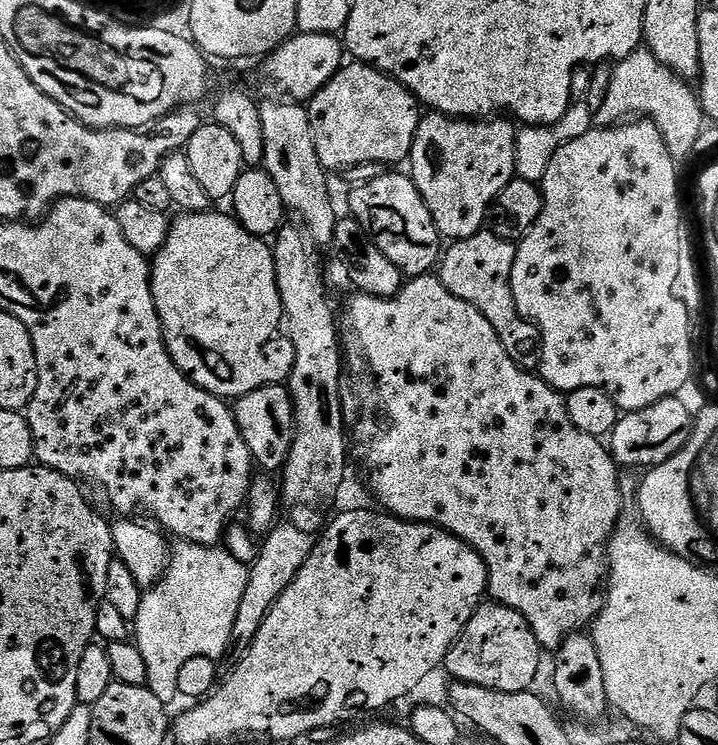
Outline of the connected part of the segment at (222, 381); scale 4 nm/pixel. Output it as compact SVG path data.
M217 210L207 212L186 212L171 221L168 237L162 246L162 250L151 257L152 293L154 294L154 306L160 315L160 321L164 327L164 341L168 347L170 358L189 376L202 390L221 398L239 398L250 394L254 390L262 390L262 386L271 384L284 384L294 366L294 346L292 339L288 337L282 325L285 323L282 298L278 294L278 282L274 270L274 258L272 248L267 239L250 234L236 221L235 215L223 216Z

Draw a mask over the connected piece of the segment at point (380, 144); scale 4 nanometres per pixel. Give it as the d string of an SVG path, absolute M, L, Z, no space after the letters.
M348 62L341 67L339 72L334 74L334 78L330 78L330 82L326 82L326 86L322 86L322 90L318 90L318 94L307 101L308 121L310 122L310 134L314 134L314 150L318 154L318 162L322 162L322 166L329 173L339 173L350 166L358 166L366 162L382 162L389 166L400 166L400 163L407 161L412 154L414 146L414 134L418 130L422 119L422 105L419 100L413 96L410 90L406 90L391 76L387 76L385 72L379 72L377 68L372 68L368 64L359 62Z

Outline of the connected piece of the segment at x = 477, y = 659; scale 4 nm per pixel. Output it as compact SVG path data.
M495 602L481 603L475 614L466 622L462 634L444 659L443 671L448 671L453 681L473 684L499 692L526 692L533 687L540 672L542 649L534 630L518 610Z

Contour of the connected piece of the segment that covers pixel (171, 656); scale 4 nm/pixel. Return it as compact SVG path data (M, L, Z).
M180 542L171 549L168 569L159 582L145 591L134 621L134 642L146 661L146 686L166 706L178 700L178 673L190 658L219 661L220 656L228 656L248 569L249 565L236 560L223 547Z

